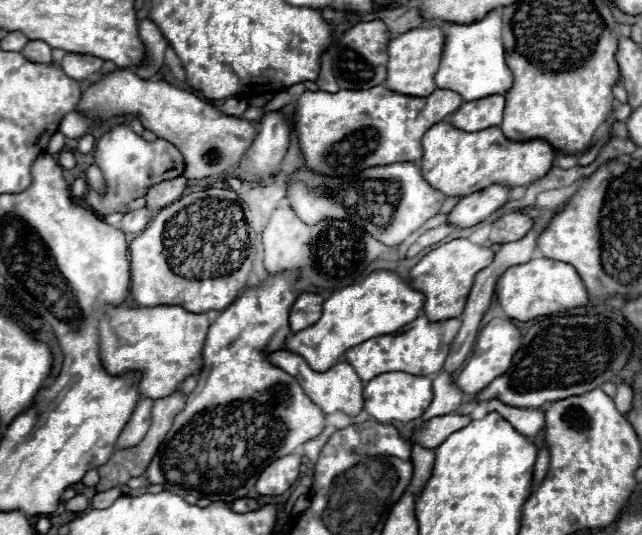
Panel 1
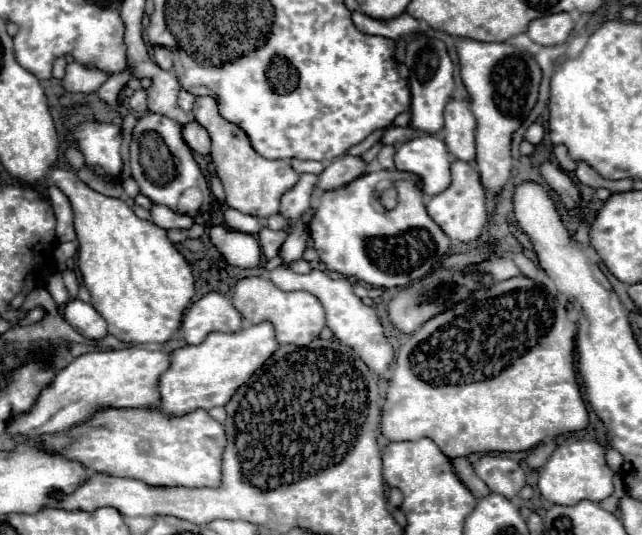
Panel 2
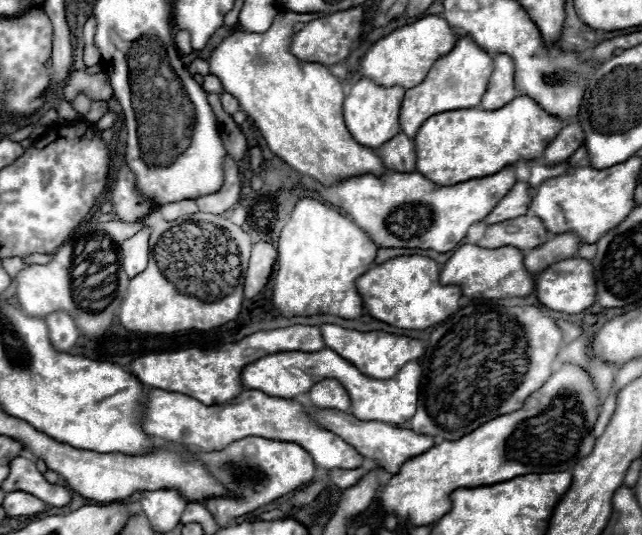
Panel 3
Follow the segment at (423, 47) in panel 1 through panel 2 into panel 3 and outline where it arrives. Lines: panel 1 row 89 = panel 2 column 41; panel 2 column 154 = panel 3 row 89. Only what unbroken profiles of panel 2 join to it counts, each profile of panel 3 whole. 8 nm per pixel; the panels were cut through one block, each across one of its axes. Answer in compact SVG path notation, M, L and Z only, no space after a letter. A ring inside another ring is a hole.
M360 78L348 92L344 100L344 122L354 140L362 146L368 146L372 150L380 148L384 142L394 138L400 132L400 106L404 98L404 88L382 88L376 86L372 80Z

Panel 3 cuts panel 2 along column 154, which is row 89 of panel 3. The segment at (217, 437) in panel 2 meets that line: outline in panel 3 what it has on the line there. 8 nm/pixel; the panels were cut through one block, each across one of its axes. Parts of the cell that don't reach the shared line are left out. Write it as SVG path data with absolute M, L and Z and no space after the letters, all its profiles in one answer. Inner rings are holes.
M468 34L460 36L454 50L446 56L438 58L434 66L430 68L426 80L418 84L416 88L406 90L402 100L402 112L400 112L400 128L408 138L414 138L418 128L434 114L448 112L448 110L464 110L474 108L480 104L486 84L490 80L490 72L494 68L492 56L484 52Z

